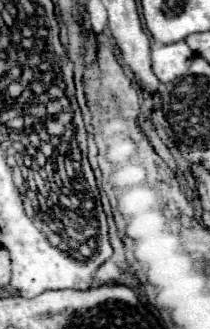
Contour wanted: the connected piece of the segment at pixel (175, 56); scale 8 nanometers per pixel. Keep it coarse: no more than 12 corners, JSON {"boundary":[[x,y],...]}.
{"boundary":[[186,42],[158,46],[152,72],[172,82],[188,72],[194,54]]}

